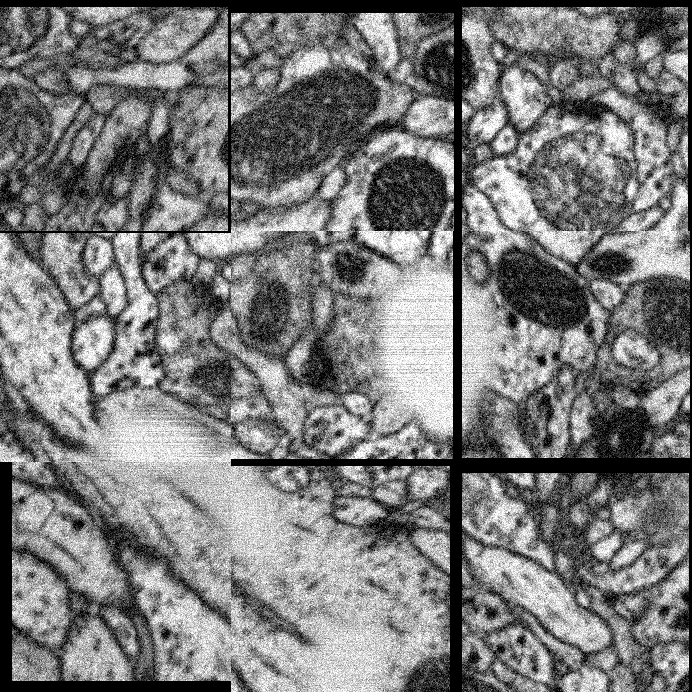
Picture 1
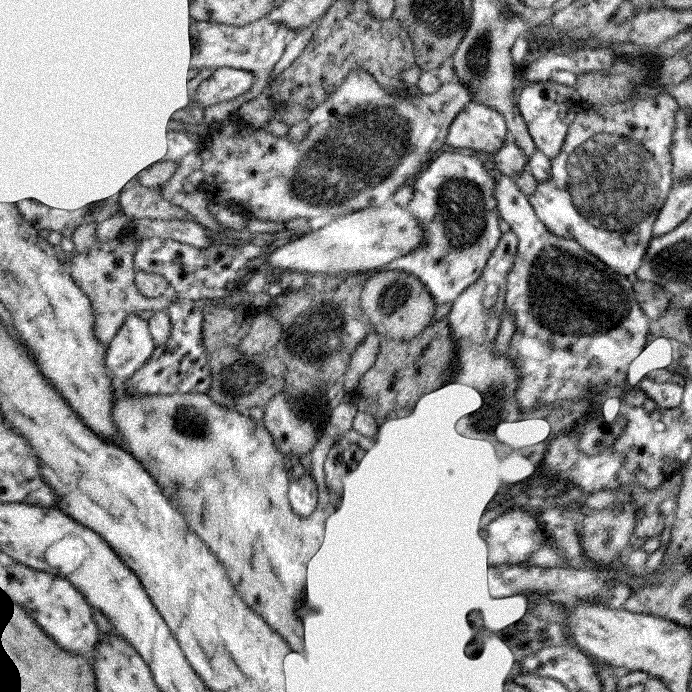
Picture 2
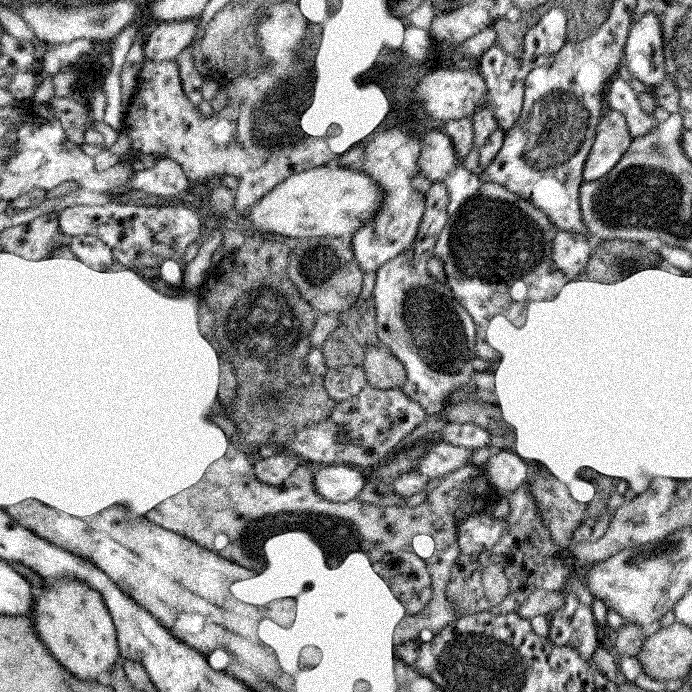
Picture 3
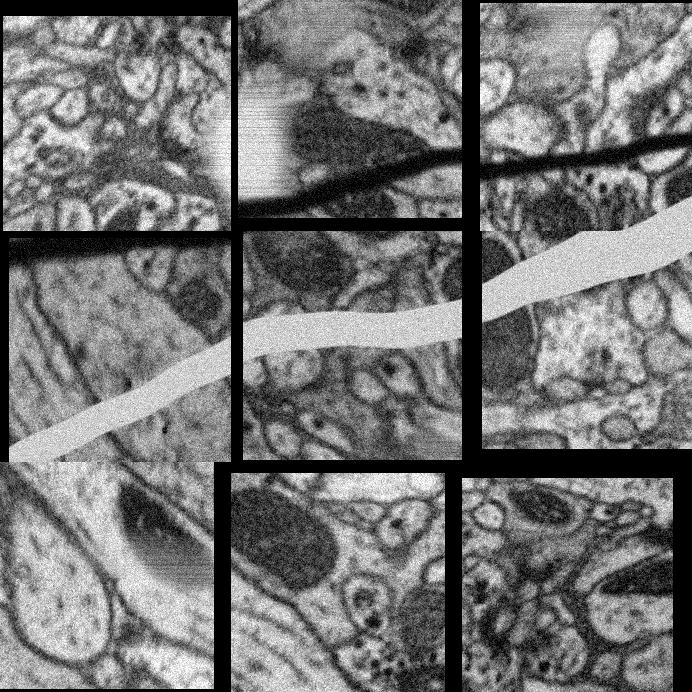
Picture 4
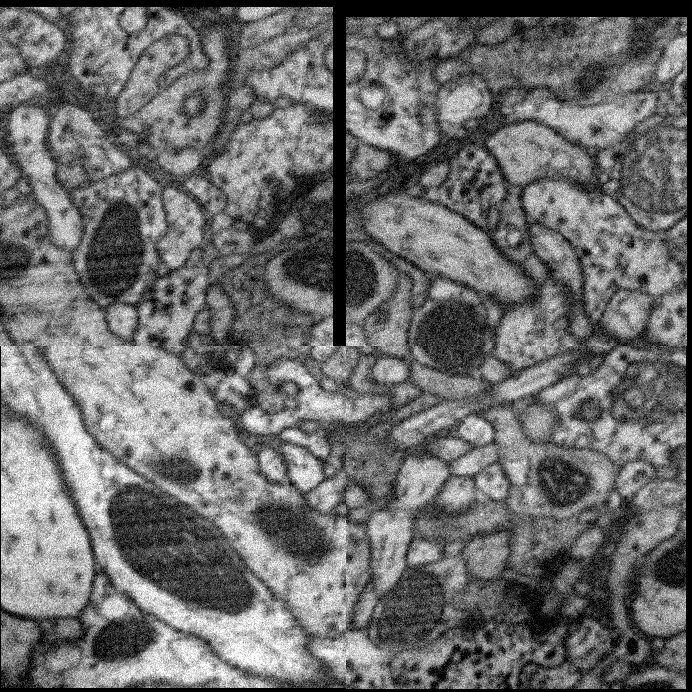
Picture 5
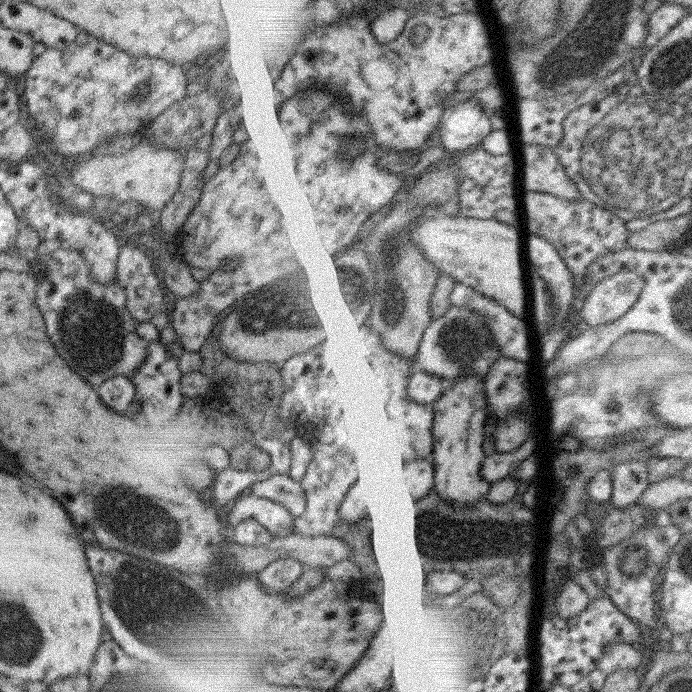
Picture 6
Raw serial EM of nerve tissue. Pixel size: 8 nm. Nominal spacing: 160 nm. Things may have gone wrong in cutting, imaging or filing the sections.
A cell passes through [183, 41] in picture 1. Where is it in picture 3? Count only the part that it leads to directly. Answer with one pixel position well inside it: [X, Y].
[166, 42]

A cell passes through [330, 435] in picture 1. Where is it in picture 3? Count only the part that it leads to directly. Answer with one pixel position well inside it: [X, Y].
[364, 430]

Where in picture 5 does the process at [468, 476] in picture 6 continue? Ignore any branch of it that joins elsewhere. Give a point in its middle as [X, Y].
[423, 477]

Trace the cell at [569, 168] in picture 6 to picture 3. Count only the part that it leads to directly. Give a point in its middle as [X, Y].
[611, 143]

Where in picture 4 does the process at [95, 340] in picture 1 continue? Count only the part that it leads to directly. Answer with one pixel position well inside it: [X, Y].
[77, 224]

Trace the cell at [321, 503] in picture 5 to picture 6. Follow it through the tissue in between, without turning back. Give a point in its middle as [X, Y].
[279, 578]

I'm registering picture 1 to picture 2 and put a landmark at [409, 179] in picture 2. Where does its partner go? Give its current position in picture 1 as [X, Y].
[356, 163]

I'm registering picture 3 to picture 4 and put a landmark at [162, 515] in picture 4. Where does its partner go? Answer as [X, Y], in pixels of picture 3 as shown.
[167, 545]

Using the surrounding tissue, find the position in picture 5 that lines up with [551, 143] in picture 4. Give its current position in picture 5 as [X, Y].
[530, 152]

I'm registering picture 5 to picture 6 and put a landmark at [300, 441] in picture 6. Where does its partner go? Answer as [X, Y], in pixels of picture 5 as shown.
[327, 393]

